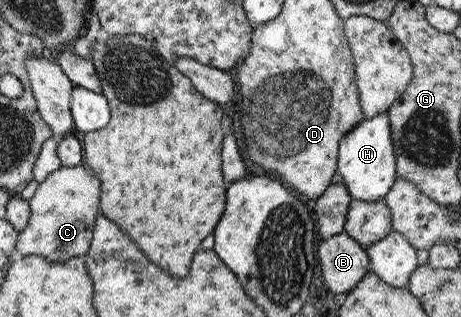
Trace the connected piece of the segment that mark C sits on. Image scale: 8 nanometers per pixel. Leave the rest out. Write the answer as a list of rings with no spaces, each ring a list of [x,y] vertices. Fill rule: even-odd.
[[[60,166],[58,170],[46,175],[46,178],[38,183],[34,196],[27,200],[30,217],[26,227],[17,234],[16,257],[37,255],[48,263],[64,263],[75,257],[84,257],[91,241],[95,216],[99,213],[99,192],[100,180],[88,166]]]

